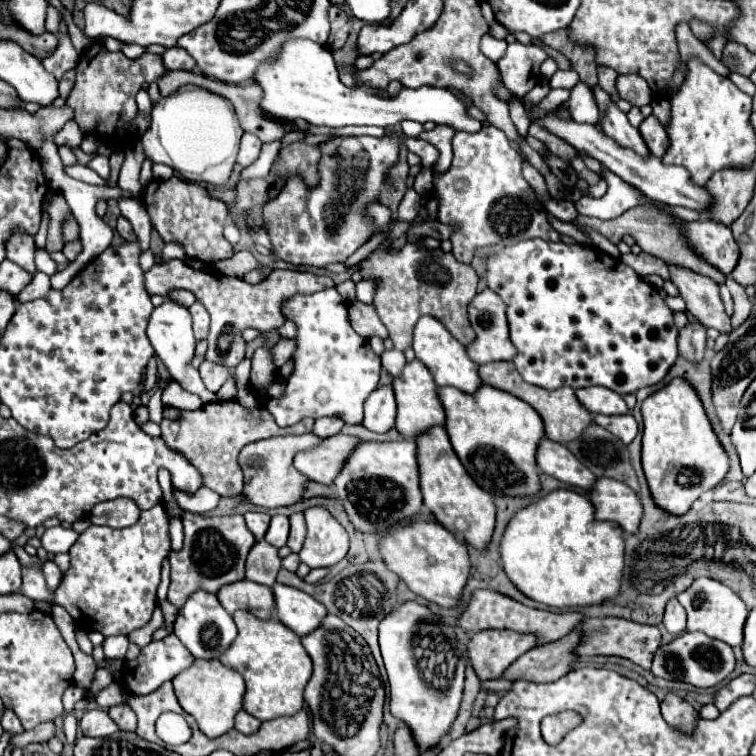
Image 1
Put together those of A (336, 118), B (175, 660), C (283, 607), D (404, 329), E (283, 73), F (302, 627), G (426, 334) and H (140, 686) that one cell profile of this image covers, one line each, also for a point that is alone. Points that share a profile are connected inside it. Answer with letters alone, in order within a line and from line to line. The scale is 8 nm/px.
A E
B H
C F
D
G

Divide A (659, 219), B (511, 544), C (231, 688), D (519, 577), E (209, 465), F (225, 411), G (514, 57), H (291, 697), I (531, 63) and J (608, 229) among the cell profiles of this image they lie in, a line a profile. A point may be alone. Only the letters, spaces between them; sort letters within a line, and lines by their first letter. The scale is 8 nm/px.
A J
B D
C
E F
G I
H

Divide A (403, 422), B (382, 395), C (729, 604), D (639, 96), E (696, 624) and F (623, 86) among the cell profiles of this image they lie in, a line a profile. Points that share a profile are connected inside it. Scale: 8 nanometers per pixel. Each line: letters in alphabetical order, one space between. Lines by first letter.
A
B
C E
D F

